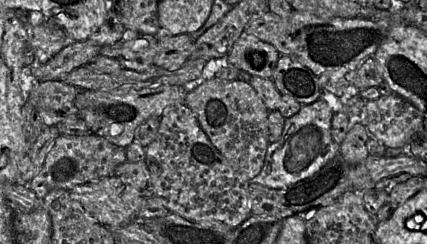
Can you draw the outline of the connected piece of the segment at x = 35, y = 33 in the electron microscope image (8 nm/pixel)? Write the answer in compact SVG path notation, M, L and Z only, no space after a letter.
M45 23L26 25L27 46L30 47L40 64L45 64L68 46L68 35L61 29L53 31Z

